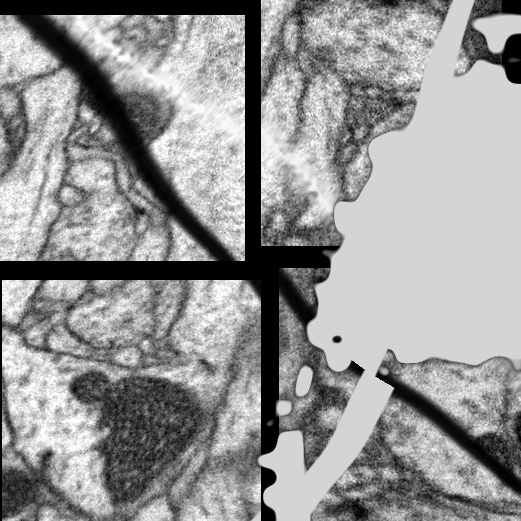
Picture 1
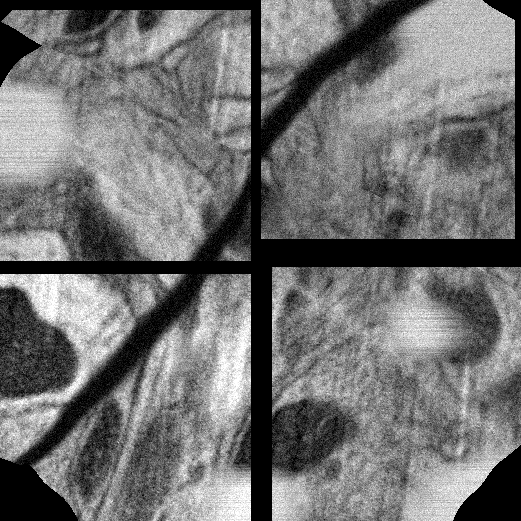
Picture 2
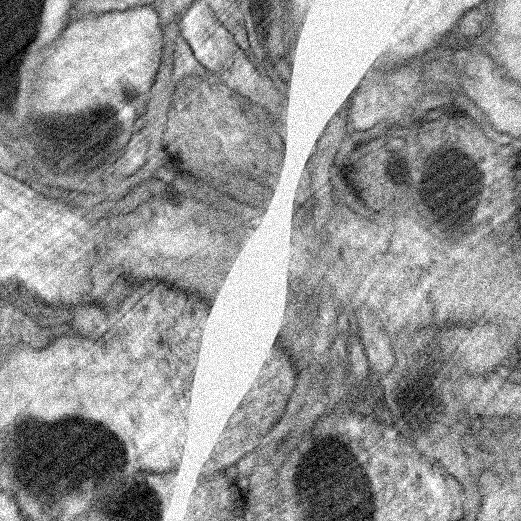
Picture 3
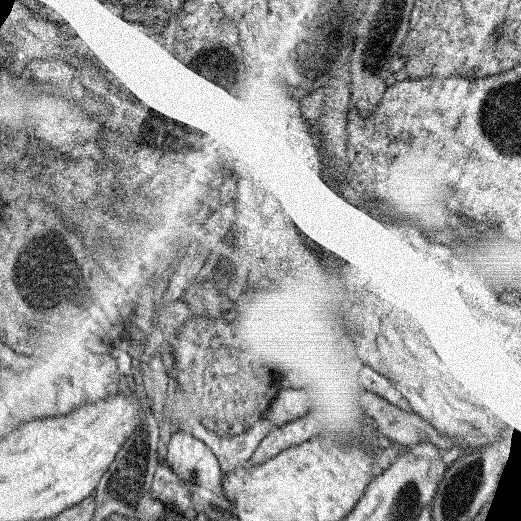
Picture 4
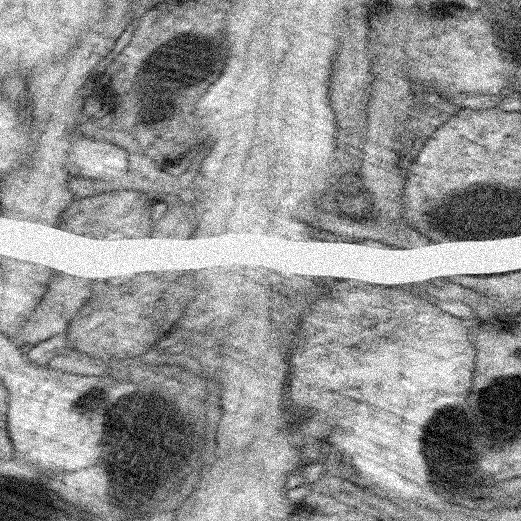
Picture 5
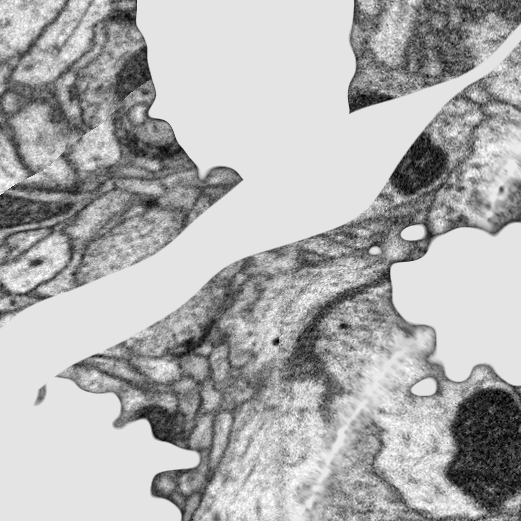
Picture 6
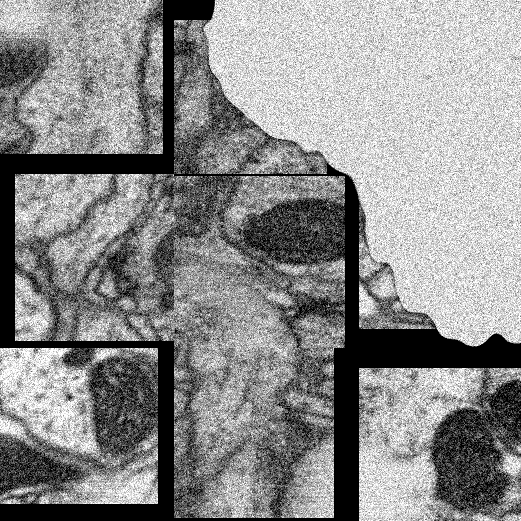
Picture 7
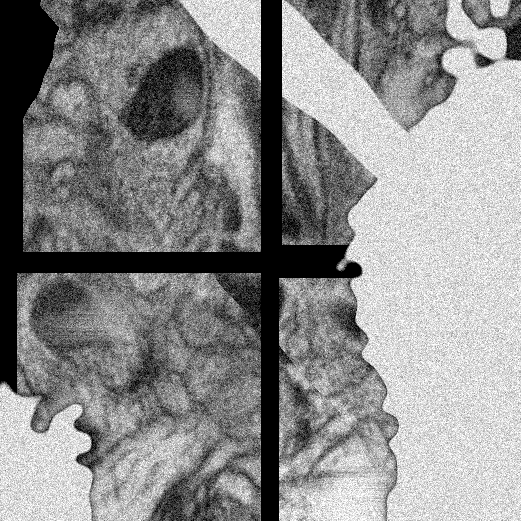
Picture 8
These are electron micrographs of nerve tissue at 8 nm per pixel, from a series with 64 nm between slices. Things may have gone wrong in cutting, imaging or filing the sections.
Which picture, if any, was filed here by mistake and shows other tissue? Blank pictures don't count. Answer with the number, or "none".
none

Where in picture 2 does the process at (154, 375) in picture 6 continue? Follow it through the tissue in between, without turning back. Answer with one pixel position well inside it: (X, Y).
(243, 140)

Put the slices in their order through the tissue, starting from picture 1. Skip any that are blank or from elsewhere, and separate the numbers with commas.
1, 5, 7, 3, 6, 4, 2, 8

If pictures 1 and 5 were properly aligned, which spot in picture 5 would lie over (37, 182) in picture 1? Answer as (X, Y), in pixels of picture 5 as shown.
(44, 174)

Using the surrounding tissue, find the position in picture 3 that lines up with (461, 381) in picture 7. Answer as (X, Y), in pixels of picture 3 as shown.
(156, 448)

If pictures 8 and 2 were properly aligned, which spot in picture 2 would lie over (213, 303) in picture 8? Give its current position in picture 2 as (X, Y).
(332, 294)

